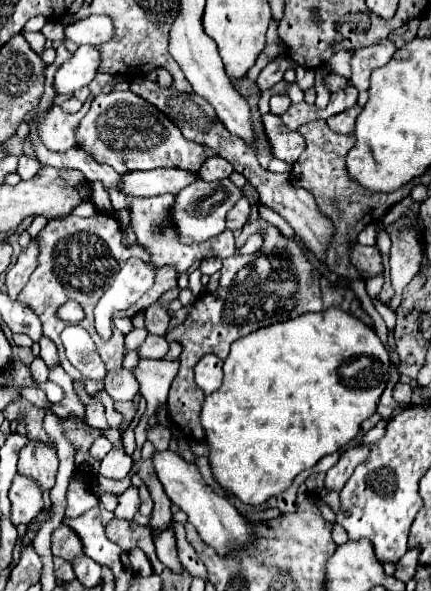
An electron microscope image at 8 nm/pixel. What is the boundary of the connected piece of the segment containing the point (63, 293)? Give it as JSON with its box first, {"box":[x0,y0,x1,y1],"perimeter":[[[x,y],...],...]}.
{"box":[19,213,149,381],"perimeter":[[[99,213],[91,219],[81,219],[81,217],[71,215],[71,217],[65,217],[59,221],[49,221],[47,227],[37,235],[37,245],[39,246],[38,262],[40,264],[31,274],[23,291],[19,293],[19,301],[29,305],[39,315],[39,319],[43,323],[43,335],[51,337],[55,341],[55,345],[59,347],[61,367],[65,369],[65,373],[75,381],[81,379],[81,373],[67,361],[61,339],[59,339],[59,333],[67,327],[67,323],[57,317],[57,309],[67,301],[77,301],[85,309],[85,319],[79,325],[83,329],[87,329],[89,335],[93,337],[93,341],[99,349],[99,355],[101,355],[103,363],[107,365],[107,373],[123,369],[123,353],[125,353],[123,333],[113,327],[111,339],[107,339],[107,341],[101,339],[93,325],[93,309],[95,309],[101,293],[105,293],[105,289],[111,285],[115,269],[121,267],[129,257],[139,257],[141,261],[149,263],[149,255],[145,253],[145,249],[141,249],[139,245],[123,247],[119,223],[115,221],[115,217],[103,215],[103,213]]]}

